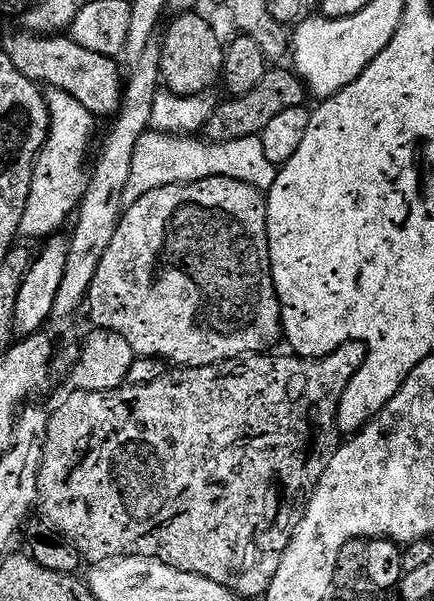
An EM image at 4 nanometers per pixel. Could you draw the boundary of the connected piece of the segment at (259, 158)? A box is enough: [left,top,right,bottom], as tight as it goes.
[124,90,278,207]

